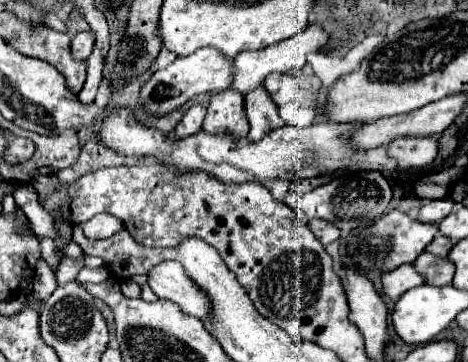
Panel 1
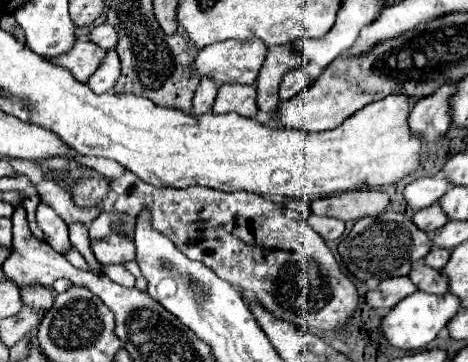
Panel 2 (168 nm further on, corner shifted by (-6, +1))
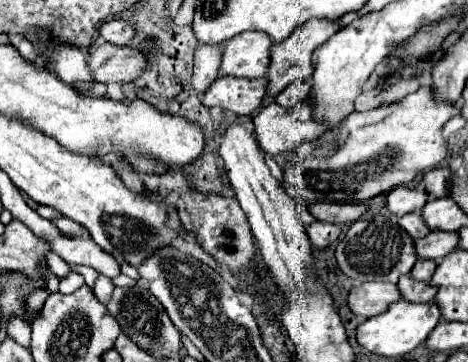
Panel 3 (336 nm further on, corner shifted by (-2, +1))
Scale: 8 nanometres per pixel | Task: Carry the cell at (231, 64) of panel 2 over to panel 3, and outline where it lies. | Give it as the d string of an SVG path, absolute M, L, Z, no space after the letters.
M262 31L240 33L222 43L222 75L264 77L270 65L272 41Z

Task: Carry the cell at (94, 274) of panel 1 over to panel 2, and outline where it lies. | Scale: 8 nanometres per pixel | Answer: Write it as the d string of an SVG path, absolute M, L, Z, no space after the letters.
M72 223L72 225L68 225L68 229L70 229L70 243L82 253L82 257L86 259L86 263L90 265L90 269L96 271L96 273L104 273L102 271L102 263L94 257L92 249L90 249L88 229L84 225L80 225L80 223Z

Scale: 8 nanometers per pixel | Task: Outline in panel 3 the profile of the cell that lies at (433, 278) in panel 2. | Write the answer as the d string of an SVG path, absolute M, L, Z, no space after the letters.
M410 275L400 277L398 291L402 299L412 301L412 303L428 303L436 295L436 287L430 287L428 283L422 283L422 281L412 281Z

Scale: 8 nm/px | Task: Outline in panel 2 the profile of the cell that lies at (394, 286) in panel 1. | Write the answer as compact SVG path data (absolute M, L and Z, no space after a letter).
M390 277L380 281L374 291L368 291L366 301L374 309L392 309L404 297L418 291L418 287L410 281L410 277Z

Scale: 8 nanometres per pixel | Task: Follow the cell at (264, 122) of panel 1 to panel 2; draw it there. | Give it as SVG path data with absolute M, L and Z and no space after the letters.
M276 47L276 53L268 53L266 61L258 73L256 79L256 105L264 113L276 113L280 105L278 97L278 87L280 87L280 77L286 71L292 71L300 67L300 57L292 57L290 53L280 53L280 47Z

